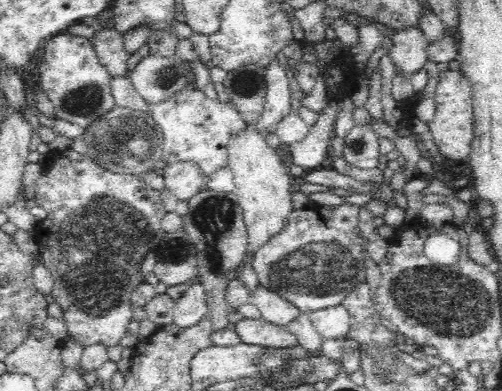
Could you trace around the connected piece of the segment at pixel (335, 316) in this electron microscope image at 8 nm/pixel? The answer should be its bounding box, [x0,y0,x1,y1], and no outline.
[308,304,351,339]

